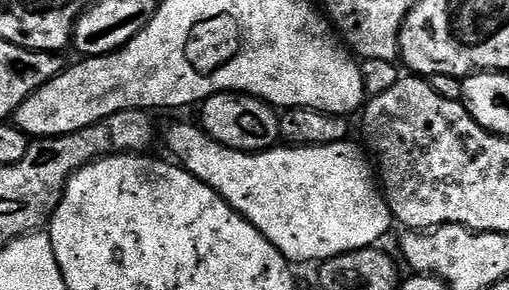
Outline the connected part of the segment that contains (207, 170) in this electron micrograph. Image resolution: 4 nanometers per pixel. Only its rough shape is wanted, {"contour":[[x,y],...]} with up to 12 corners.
{"contour":[[174,124],[169,155],[286,260],[392,225],[359,145],[241,152]]}

